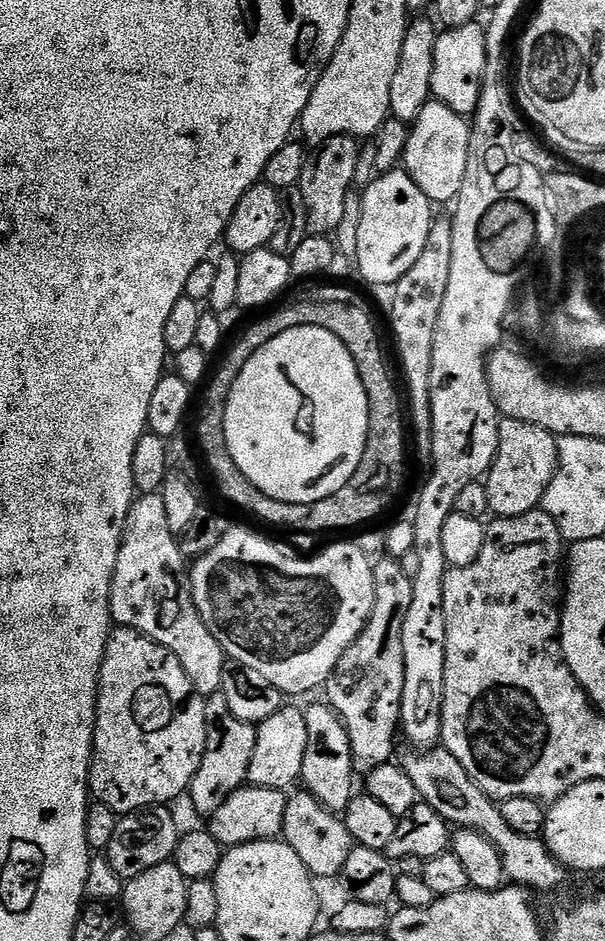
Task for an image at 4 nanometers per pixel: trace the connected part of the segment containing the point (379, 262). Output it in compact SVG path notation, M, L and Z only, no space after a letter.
M403 170L379 173L372 185L363 189L361 200L362 224L354 264L360 267L362 279L391 286L422 255L434 219L434 205Z

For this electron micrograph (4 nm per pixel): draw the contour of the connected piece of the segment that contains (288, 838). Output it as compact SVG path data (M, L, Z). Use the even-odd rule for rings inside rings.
M300 790L297 796L288 796L282 839L292 847L294 854L298 854L298 858L302 858L306 870L316 878L339 877L346 866L346 858L350 858L354 847L352 835L350 830L346 830L343 819L322 802L318 802L318 798L311 796L307 790Z

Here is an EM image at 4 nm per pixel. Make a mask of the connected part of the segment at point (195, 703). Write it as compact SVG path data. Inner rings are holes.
M117 627L109 635L108 645L104 651L104 661L100 667L100 685L98 686L98 698L96 699L96 729L94 730L94 742L92 743L92 768L88 772L88 787L90 796L95 803L110 806L118 814L135 814L141 810L151 809L153 806L164 806L175 796L184 796L188 785L192 783L194 774L202 762L202 754L206 750L206 706L205 697L197 692L196 687L186 674L182 662L170 654L158 642L154 642L149 636L142 635L132 628Z

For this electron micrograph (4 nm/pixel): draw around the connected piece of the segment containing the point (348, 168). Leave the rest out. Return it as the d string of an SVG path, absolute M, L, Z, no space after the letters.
M335 136L319 145L316 152L304 161L302 178L298 187L306 201L306 218L309 233L327 236L335 233L345 212L346 194L354 188L354 170L358 170L361 145L355 136Z

